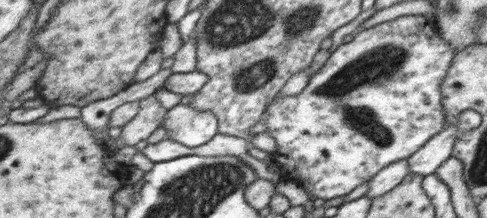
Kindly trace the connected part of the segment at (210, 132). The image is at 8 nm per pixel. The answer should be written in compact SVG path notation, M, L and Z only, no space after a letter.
M177 104L171 108L163 127L169 138L187 148L201 147L219 133L217 116L210 111L197 111L190 104Z

